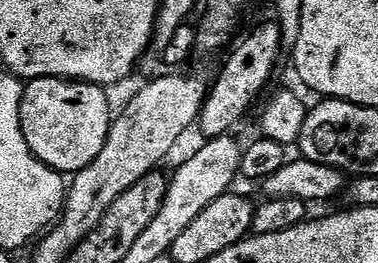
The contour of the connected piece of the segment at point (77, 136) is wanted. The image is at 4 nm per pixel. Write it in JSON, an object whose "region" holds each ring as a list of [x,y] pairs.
{"region":[[[52,76],[29,81],[22,93],[20,122],[34,157],[63,174],[79,172],[92,163],[96,154],[104,150],[112,123],[106,92],[105,87],[97,84],[55,80]]]}

